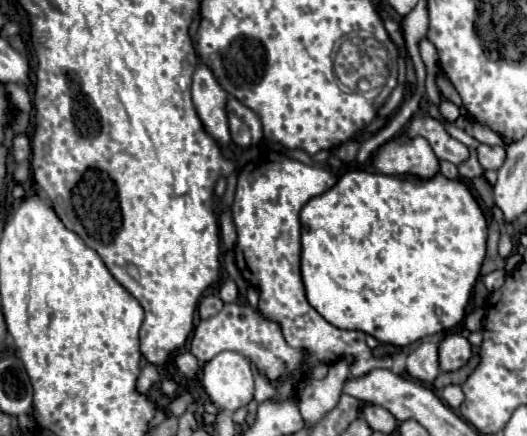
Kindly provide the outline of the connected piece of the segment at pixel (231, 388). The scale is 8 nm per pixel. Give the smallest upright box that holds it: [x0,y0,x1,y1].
[204,351,254,411]

